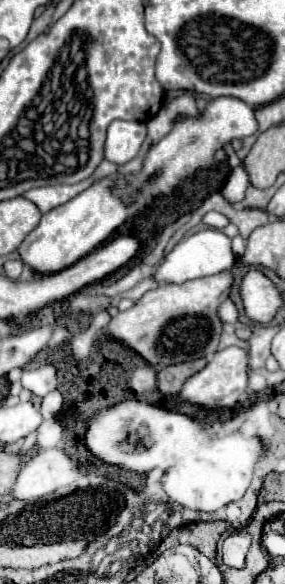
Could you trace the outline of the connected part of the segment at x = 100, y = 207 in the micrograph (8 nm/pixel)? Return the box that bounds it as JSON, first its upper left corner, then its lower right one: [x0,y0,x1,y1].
[17,178,127,274]

